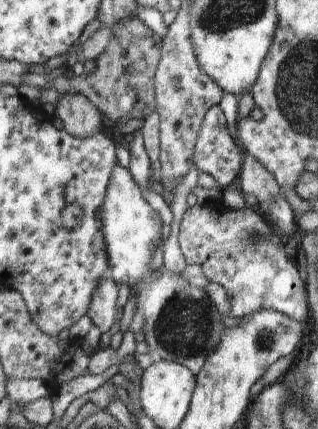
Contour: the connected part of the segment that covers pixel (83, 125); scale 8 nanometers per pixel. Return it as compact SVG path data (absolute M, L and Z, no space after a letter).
M68 91L62 95L55 115L62 120L64 130L76 138L86 139L102 129L102 113L83 94Z

